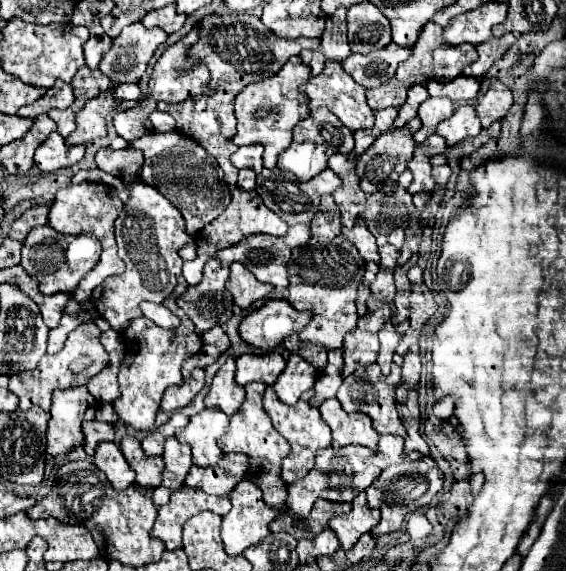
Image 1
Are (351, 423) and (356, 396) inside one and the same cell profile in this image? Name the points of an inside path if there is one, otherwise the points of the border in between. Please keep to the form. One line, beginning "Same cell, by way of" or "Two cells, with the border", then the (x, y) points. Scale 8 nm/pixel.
Two cells, with the border (337, 397), (345, 411), (349, 413), (360, 411), (367, 414), (372, 419), (374, 428), (380, 435)

